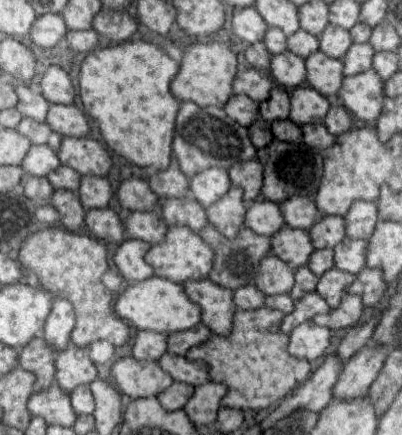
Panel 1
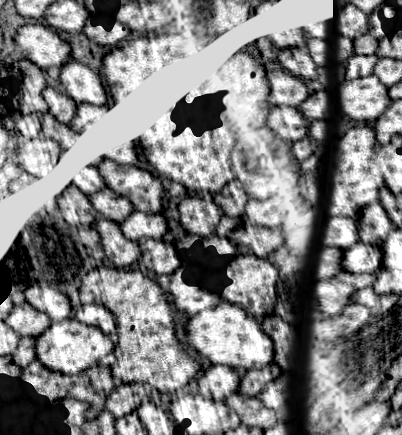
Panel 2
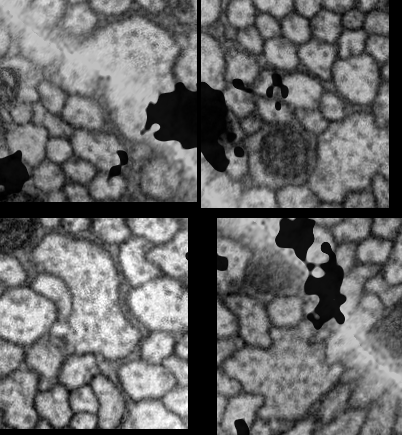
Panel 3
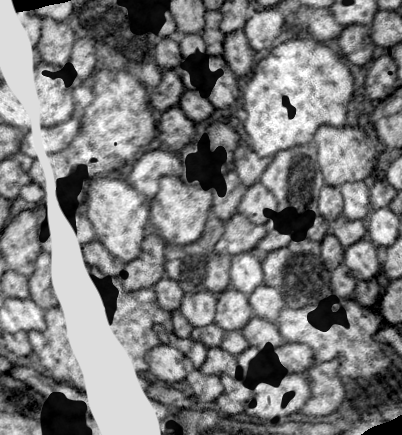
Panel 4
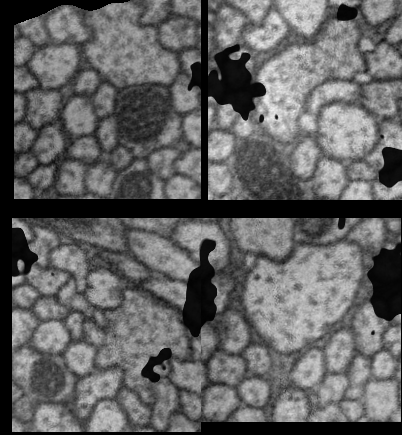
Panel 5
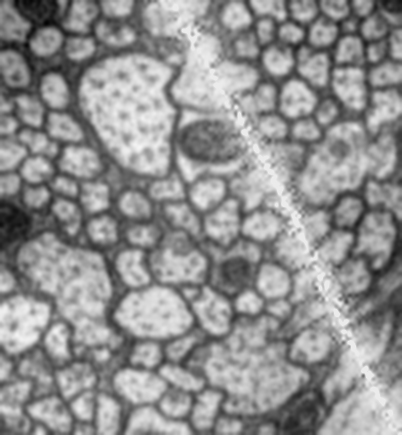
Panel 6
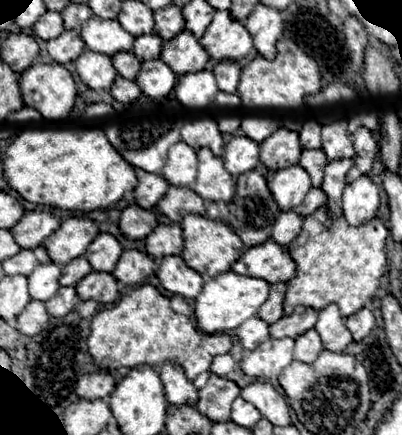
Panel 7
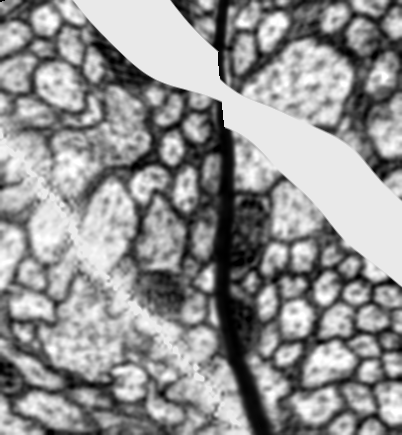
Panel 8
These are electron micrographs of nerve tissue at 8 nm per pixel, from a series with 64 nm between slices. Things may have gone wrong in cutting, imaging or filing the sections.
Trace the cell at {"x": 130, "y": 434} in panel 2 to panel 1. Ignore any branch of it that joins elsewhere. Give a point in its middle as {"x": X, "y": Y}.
{"x": 82, "y": 400}

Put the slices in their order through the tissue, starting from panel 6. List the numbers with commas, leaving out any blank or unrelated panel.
6, 7, 1, 4, 5, 8, 3, 2

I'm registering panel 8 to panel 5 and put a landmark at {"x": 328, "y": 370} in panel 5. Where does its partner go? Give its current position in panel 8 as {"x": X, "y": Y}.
{"x": 252, "y": 31}

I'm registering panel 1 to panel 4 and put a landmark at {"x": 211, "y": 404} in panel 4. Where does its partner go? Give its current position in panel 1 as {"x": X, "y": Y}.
{"x": 370, "y": 316}

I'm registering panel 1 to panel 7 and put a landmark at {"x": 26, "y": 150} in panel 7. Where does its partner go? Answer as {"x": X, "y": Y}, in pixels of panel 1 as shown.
{"x": 110, "y": 63}

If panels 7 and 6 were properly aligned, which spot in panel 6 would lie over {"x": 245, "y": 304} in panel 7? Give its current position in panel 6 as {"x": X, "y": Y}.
{"x": 167, "y": 326}

